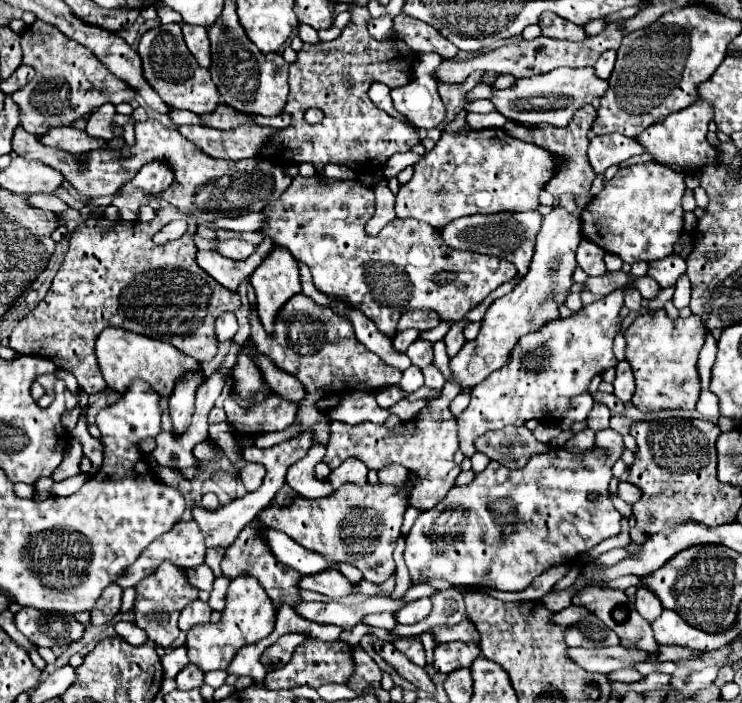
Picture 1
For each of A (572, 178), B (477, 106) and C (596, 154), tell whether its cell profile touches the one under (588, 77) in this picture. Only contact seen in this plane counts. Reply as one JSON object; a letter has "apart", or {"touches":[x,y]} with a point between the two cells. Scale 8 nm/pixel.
{"A":{"touches":[548,123]},"B":{"touches":[492,104]},"C":"apart"}

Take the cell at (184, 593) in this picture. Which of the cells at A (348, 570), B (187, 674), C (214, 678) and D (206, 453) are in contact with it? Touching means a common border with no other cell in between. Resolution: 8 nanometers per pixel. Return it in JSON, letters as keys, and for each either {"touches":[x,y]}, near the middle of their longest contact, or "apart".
{"A":"apart","B":"apart","C":"apart","D":"apart"}

